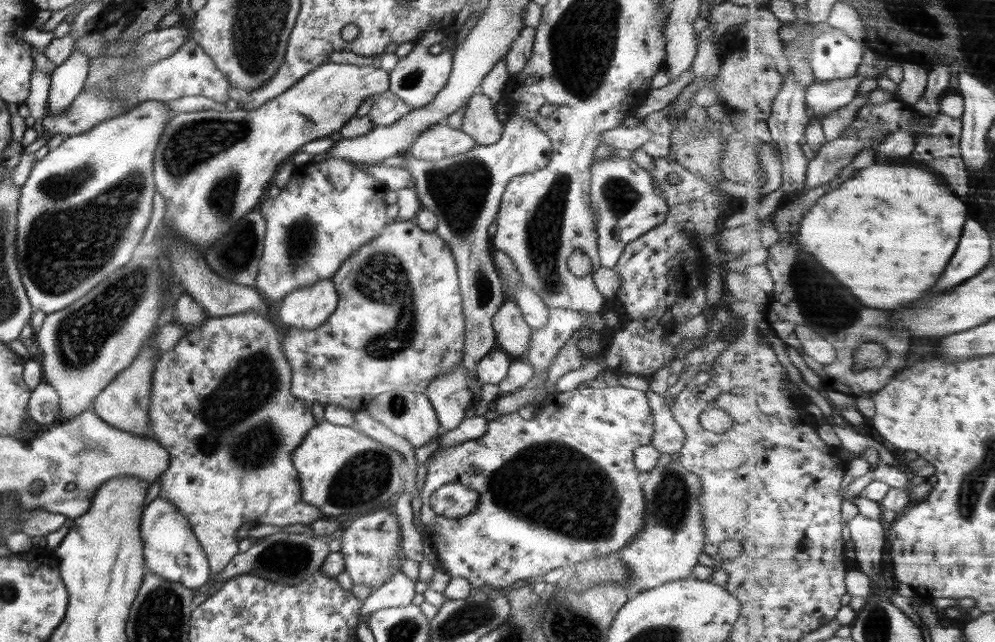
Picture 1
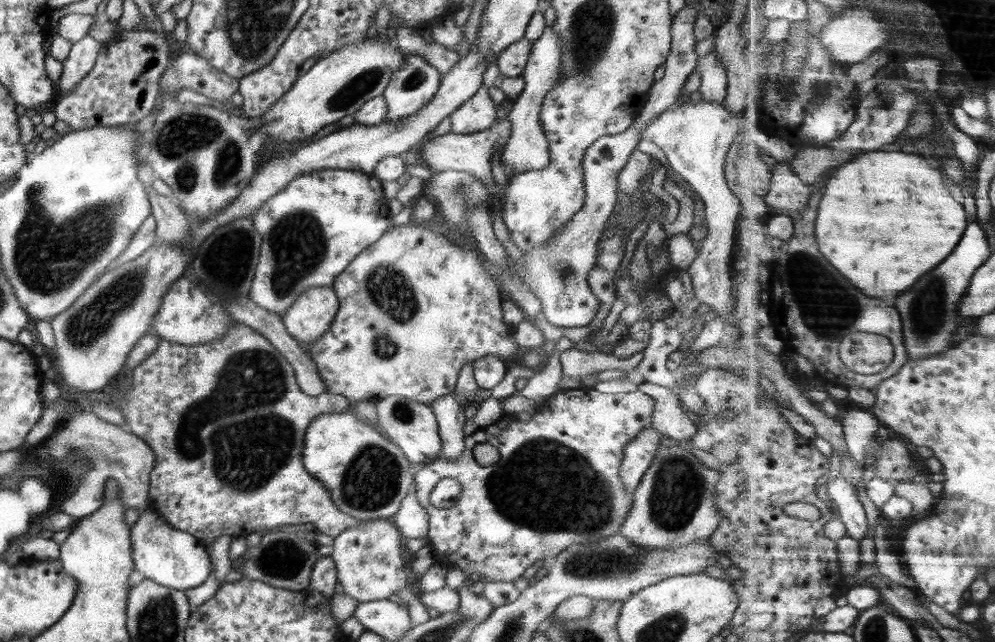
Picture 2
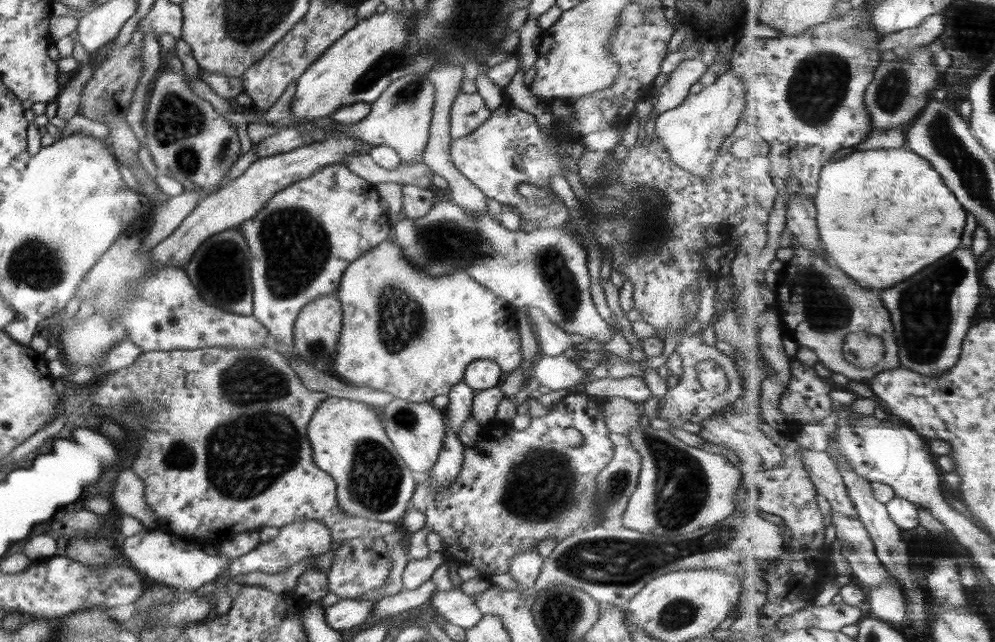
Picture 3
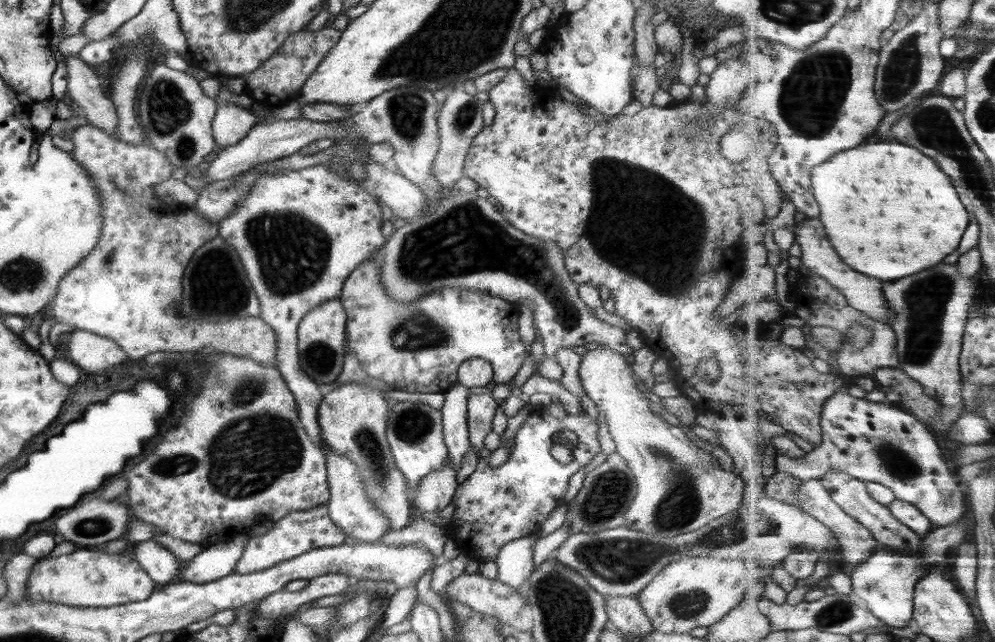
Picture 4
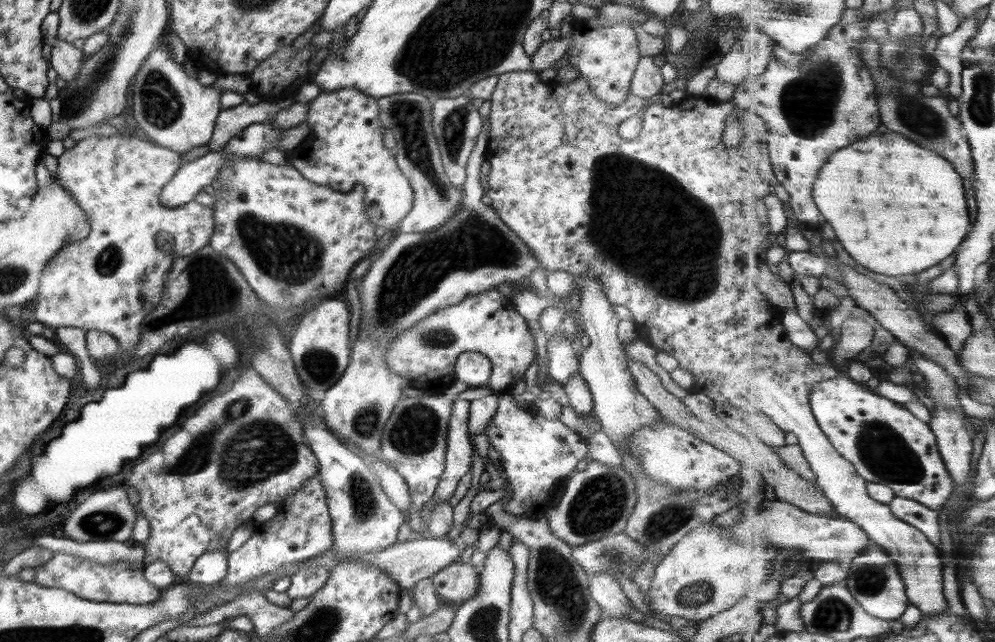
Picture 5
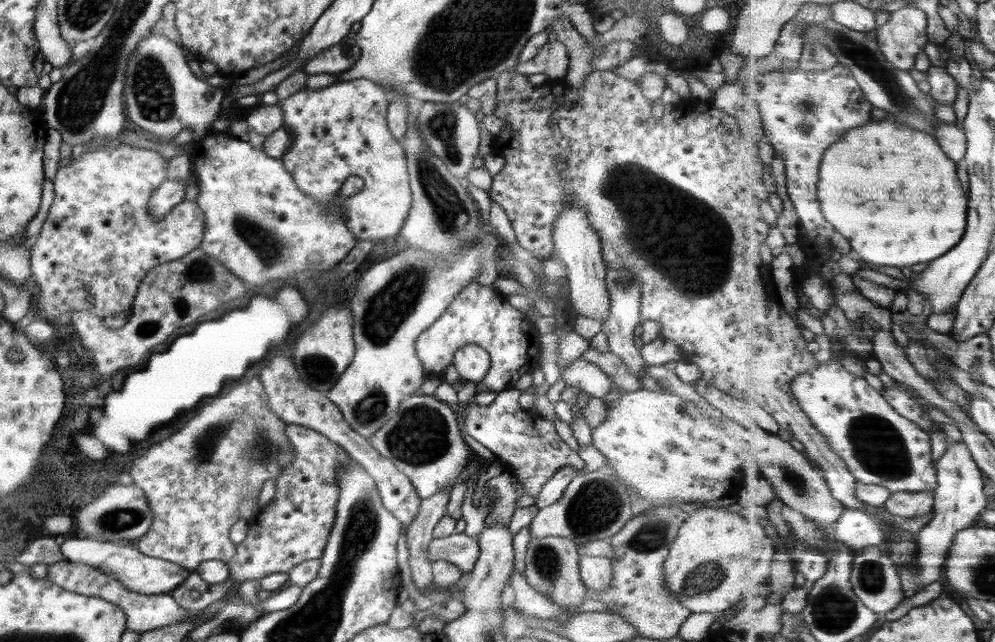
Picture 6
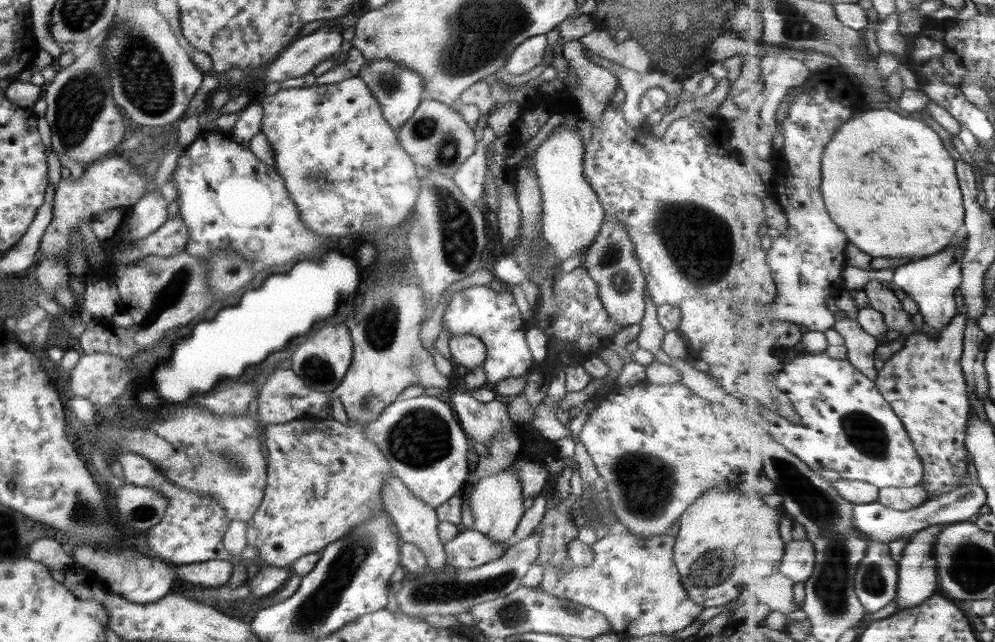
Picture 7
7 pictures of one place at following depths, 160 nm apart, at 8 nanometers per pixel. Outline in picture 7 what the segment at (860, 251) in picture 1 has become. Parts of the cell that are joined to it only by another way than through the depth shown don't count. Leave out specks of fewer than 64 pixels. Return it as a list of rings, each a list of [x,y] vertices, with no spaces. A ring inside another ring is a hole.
[[[889,108],[866,111],[856,116],[856,118],[852,118],[852,121],[849,121],[842,129],[838,130],[836,137],[827,146],[827,152],[823,156],[823,190],[824,199],[828,204],[828,211],[830,211],[832,218],[844,229],[844,232],[848,234],[849,240],[858,248],[862,248],[865,253],[876,258],[912,258],[912,260],[918,260],[938,254],[951,246],[958,231],[965,225],[967,220],[967,208],[963,187],[959,179],[957,160],[952,158],[952,154],[946,148],[944,140],[940,138],[940,134],[932,126],[928,126],[926,122],[914,118],[913,115],[902,116],[902,112],[896,112],[896,110]]]

